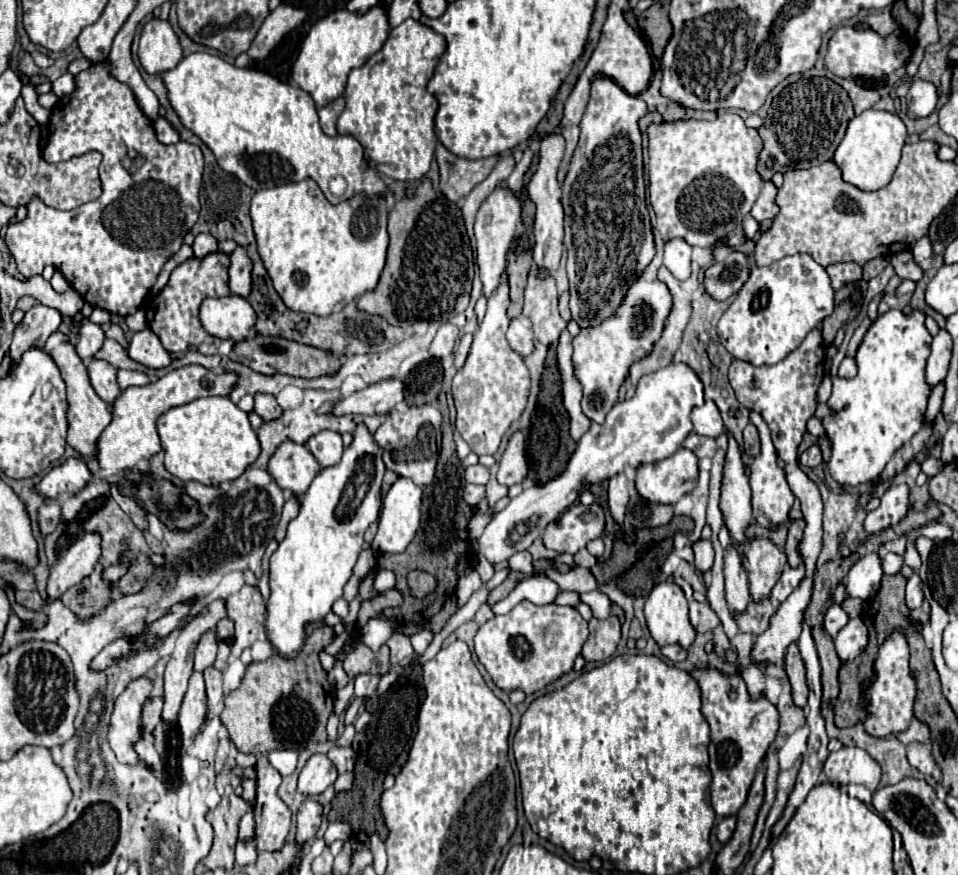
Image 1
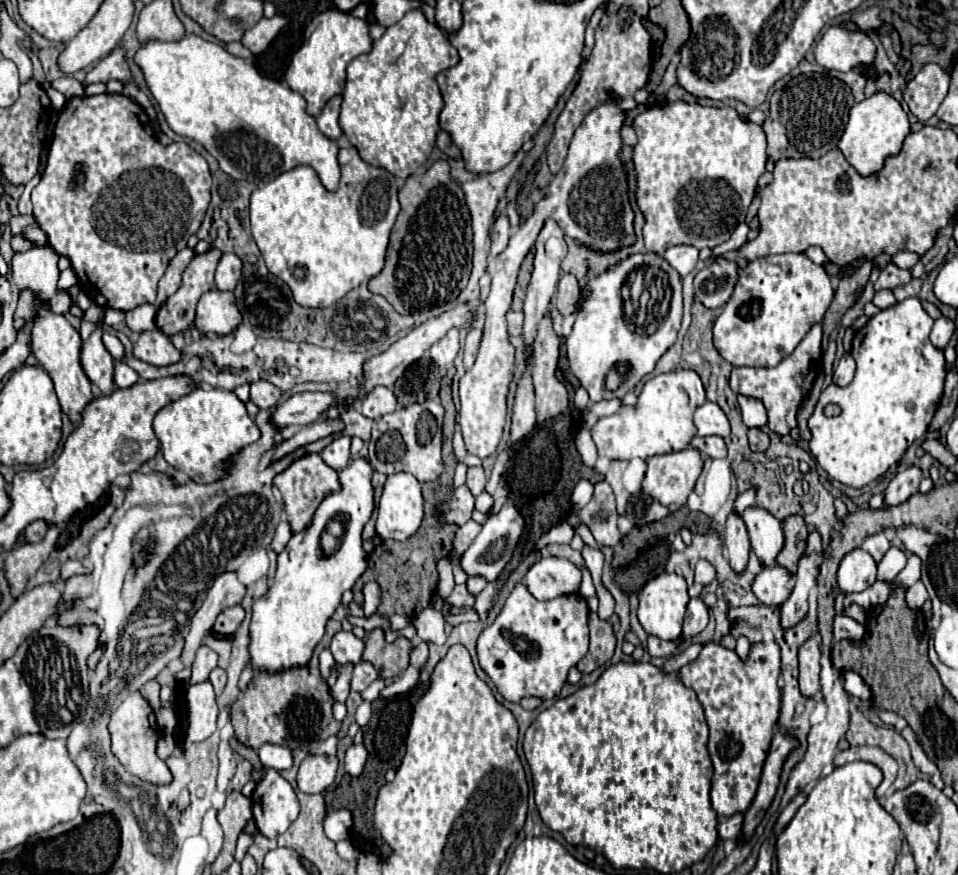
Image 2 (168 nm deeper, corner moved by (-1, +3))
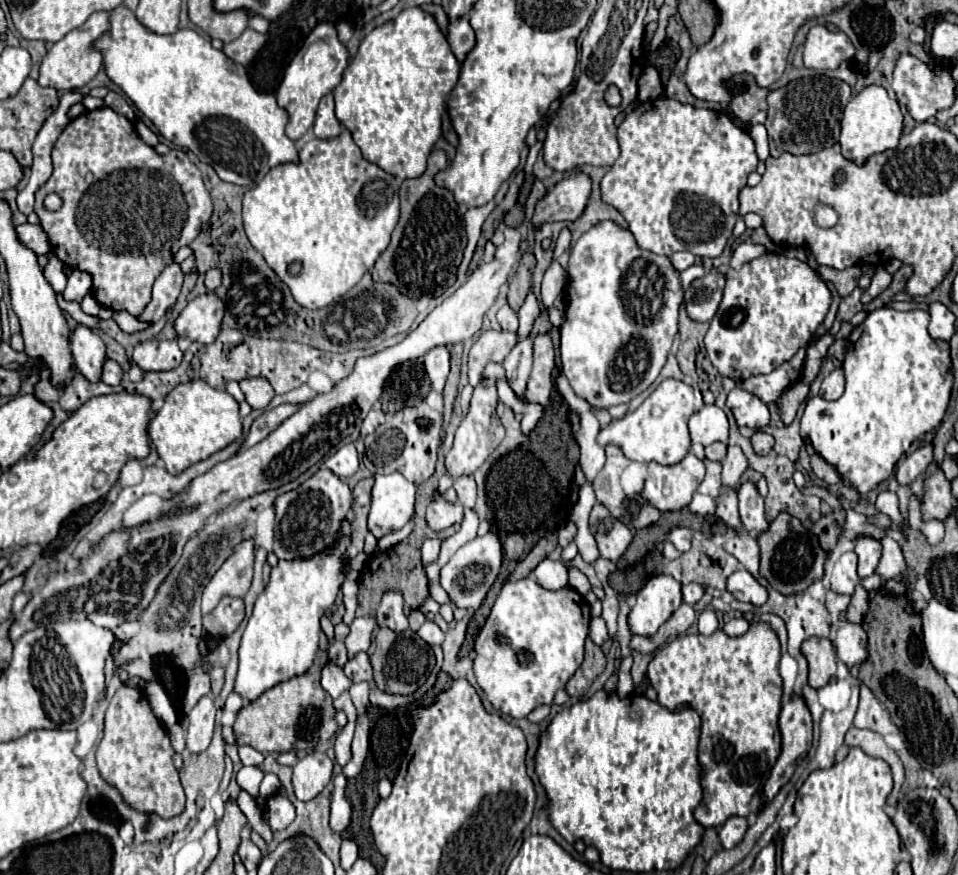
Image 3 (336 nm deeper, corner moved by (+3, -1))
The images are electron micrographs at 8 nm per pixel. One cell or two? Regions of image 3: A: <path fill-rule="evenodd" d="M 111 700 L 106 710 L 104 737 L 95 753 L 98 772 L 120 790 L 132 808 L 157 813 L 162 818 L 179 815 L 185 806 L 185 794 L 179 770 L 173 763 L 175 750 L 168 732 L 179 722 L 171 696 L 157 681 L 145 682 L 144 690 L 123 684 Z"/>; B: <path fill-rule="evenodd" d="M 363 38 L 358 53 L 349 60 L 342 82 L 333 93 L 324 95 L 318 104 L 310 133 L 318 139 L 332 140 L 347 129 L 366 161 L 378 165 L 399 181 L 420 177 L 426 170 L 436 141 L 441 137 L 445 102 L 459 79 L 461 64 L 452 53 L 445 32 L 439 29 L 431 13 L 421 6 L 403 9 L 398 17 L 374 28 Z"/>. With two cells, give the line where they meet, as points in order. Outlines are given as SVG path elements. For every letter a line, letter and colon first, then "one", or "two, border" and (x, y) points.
A: two, border (144, 690), (147, 703), (153, 714), (168, 730)
B: two, border (333, 93), (335, 118), (343, 128)

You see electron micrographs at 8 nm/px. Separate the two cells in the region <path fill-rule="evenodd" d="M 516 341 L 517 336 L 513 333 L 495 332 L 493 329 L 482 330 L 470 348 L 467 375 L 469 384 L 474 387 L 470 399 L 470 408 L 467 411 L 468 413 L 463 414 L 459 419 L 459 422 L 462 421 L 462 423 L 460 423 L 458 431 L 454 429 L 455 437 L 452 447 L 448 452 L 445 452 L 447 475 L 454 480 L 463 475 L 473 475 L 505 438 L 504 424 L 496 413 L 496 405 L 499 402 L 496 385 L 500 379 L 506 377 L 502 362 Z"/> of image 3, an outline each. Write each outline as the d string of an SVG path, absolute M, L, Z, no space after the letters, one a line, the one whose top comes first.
M482 330L468 353L468 381L472 387L480 382L483 369L491 362L502 363L515 345L517 336L509 332Z
M488 363L486 368L483 369L480 382L473 388L468 413L463 414L459 419L459 422L462 421L462 423L460 423L458 431L454 429L455 437L452 447L448 452L445 452L447 475L454 480L463 475L473 475L505 438L504 424L498 413L496 413L496 405L499 402L496 385L500 379L505 379L505 377L506 374L502 363Z

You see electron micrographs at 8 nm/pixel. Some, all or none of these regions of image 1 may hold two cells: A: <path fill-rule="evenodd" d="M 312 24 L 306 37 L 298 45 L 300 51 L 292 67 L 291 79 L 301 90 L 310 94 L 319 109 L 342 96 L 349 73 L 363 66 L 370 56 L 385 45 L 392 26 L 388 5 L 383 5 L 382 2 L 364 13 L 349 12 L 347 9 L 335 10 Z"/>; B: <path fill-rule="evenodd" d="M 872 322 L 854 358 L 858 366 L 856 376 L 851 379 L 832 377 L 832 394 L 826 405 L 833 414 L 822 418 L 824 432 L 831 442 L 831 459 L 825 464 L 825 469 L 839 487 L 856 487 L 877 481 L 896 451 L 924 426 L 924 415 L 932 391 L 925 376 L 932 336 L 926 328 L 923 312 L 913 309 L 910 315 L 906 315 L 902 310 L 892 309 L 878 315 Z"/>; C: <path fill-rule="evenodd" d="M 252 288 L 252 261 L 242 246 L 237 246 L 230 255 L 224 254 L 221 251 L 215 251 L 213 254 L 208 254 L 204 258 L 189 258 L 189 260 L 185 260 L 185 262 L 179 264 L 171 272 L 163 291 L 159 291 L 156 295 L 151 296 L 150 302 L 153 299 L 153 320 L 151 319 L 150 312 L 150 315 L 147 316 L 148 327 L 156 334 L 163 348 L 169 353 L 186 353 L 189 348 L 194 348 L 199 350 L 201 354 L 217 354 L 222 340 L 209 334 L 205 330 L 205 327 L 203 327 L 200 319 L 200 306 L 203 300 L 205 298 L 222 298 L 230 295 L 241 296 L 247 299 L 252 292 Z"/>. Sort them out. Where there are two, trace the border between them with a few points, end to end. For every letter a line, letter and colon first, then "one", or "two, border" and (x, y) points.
A: one
B: one
C: two, border (230, 255), (230, 264), (227, 269), (227, 286), (232, 294)

